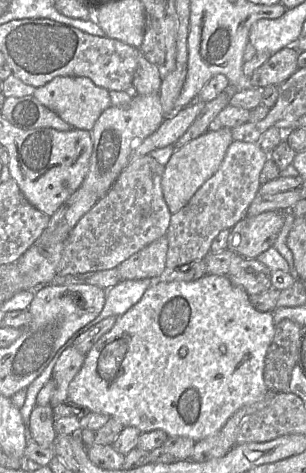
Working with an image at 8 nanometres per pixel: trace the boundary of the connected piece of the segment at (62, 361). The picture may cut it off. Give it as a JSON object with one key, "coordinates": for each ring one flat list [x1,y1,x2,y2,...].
{"coordinates":[[71,346,59,357,51,377,56,383,55,391,49,402,53,408,68,399,70,382,82,368,85,356,86,354,82,354,75,347]]}

